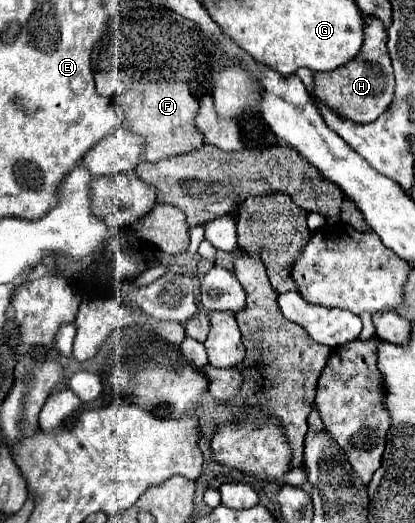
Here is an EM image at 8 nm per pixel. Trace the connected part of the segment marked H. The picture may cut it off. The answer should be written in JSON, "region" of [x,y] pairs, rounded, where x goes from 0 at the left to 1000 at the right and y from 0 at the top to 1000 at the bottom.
{"region":[[[877,31],[877,80],[863,107],[800,138],[761,138],[752,184],[786,195],[810,218],[863,237],[901,233],[920,214],[935,210],[949,187],[949,134],[930,92],[930,54],[916,46],[916,34]]]}

